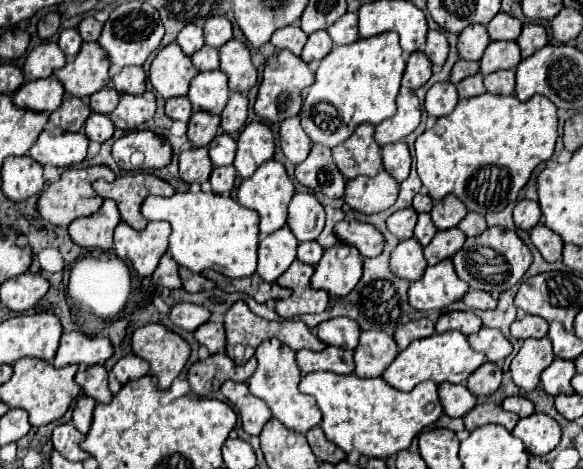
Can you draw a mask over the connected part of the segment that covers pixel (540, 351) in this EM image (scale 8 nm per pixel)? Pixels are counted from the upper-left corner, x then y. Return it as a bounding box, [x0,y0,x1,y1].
[510,337,554,391]

